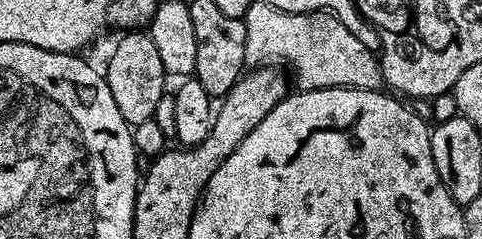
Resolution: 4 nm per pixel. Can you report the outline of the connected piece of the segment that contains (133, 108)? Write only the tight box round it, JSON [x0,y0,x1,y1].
[103,32,167,128]

